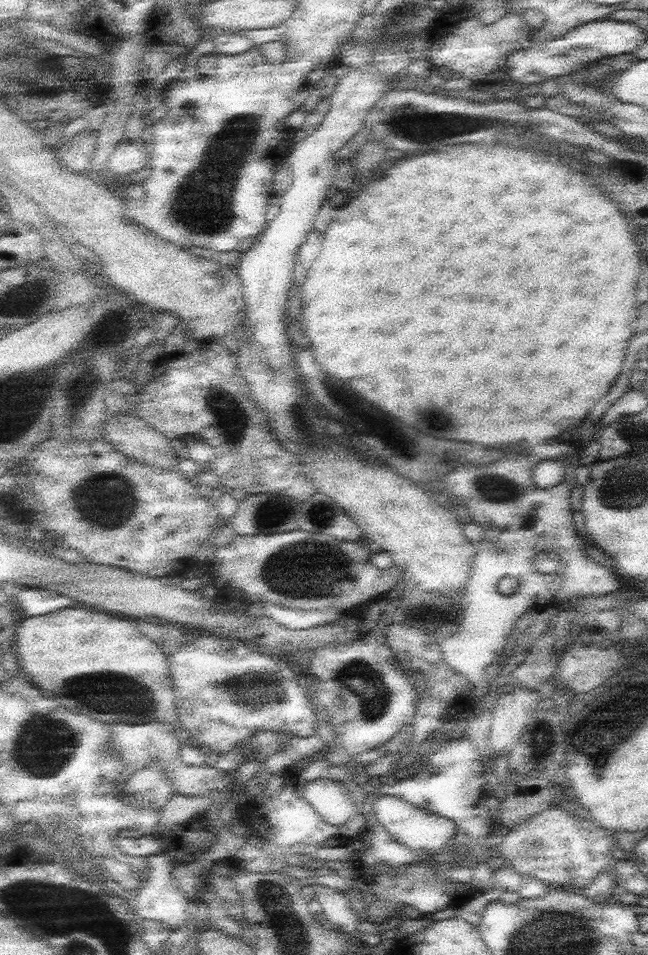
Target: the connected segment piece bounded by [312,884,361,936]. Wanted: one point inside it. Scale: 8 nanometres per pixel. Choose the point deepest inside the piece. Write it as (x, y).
(337, 910)

